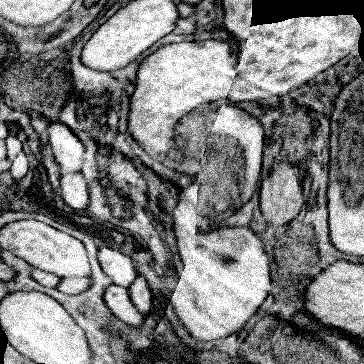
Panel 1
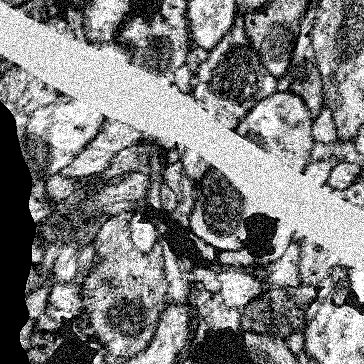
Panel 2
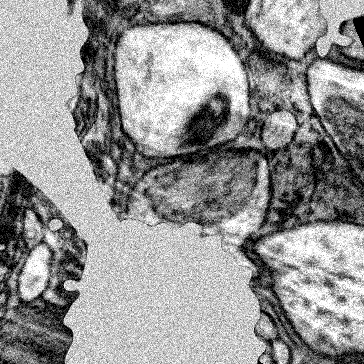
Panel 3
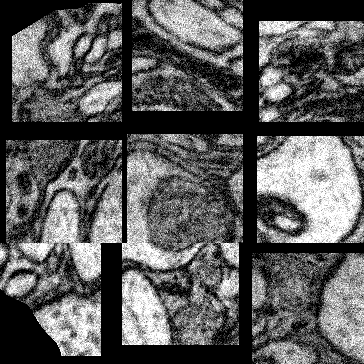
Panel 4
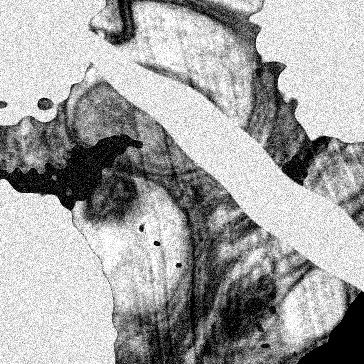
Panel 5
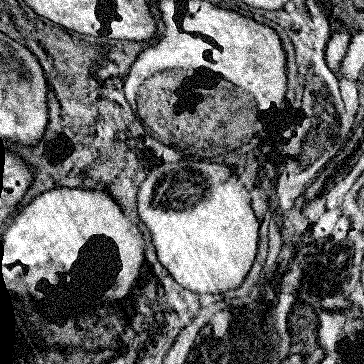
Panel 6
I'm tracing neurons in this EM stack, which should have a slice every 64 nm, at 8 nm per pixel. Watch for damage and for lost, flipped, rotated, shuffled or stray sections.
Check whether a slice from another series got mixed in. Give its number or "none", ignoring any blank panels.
2

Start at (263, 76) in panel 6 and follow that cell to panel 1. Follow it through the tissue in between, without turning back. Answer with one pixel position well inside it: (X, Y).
(195, 74)

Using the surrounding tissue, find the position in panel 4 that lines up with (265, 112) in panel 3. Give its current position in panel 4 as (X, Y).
(269, 266)

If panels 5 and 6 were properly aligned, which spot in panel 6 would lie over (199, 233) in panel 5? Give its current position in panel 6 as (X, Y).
(261, 213)

